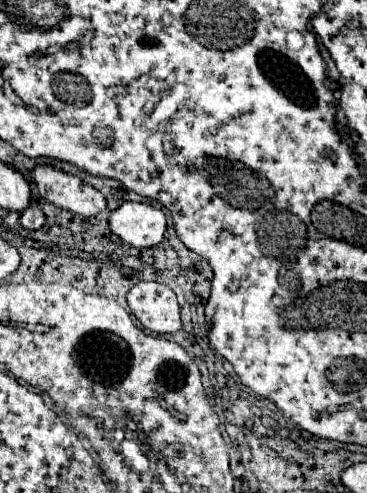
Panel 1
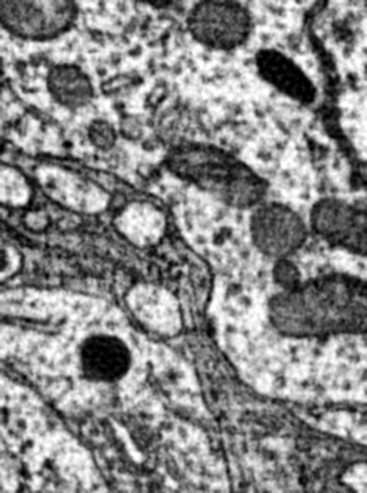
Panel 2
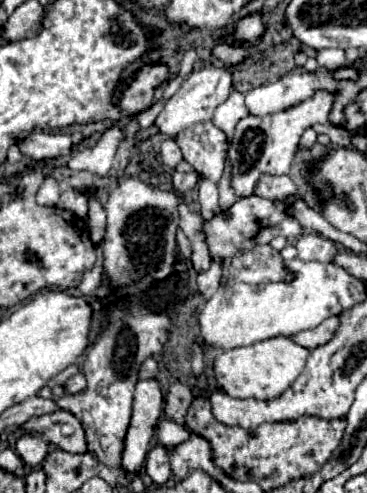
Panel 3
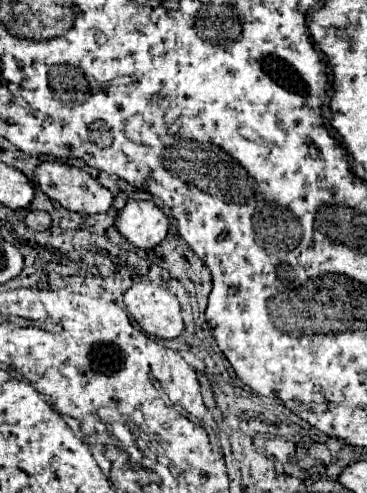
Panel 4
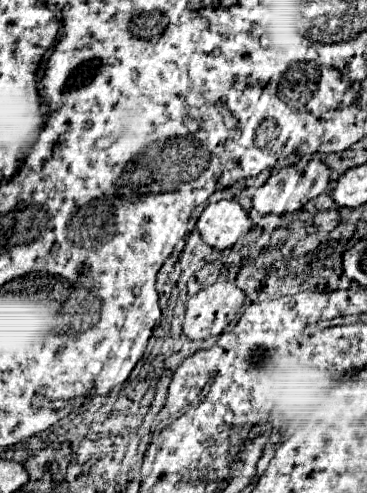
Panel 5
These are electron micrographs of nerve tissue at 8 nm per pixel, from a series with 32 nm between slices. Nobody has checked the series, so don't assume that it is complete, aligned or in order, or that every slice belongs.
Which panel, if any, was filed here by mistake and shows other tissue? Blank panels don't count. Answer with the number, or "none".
3

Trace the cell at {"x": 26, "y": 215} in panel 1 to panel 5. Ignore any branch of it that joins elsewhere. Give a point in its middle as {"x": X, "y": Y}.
{"x": 327, "y": 220}

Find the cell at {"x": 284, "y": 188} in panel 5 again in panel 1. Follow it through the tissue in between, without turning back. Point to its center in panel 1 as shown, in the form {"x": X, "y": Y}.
{"x": 66, "y": 191}

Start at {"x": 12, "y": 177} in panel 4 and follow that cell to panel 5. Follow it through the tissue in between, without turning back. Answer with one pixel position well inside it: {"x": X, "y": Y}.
{"x": 355, "y": 187}

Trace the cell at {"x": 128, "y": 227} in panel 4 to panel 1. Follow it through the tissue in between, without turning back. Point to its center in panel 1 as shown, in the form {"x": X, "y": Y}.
{"x": 135, "y": 223}

